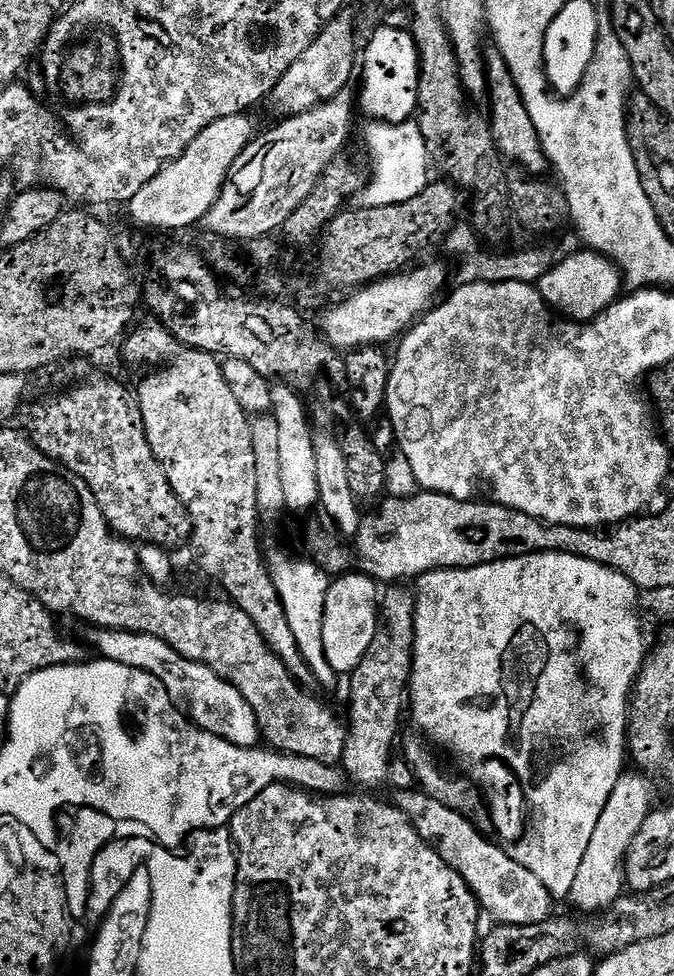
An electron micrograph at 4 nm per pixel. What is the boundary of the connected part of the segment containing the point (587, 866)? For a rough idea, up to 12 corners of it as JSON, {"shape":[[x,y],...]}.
{"shape":[[625,771],[571,882],[570,904],[603,913],[654,811],[651,780]]}

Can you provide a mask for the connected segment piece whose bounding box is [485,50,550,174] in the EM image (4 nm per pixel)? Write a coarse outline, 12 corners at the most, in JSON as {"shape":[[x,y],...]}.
{"shape":[[500,52],[487,53],[486,101],[501,156],[550,168],[530,110]]}

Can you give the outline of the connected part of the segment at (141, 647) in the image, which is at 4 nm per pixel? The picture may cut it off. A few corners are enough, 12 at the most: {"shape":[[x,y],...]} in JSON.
{"shape":[[96,628],[97,657],[148,672],[202,730],[261,743],[230,681],[154,638]]}

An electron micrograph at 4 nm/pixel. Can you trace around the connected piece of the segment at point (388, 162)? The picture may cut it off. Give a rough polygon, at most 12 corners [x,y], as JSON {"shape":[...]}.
{"shape":[[414,120],[371,121],[366,208],[428,187],[430,146]]}

